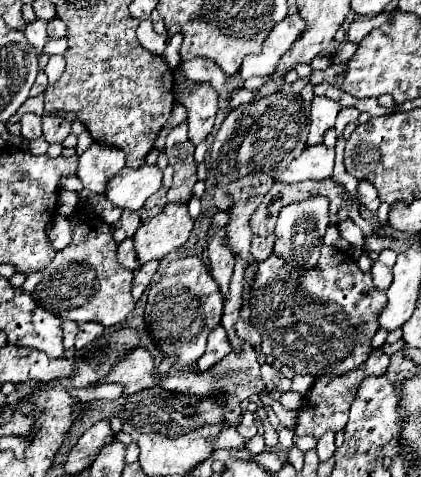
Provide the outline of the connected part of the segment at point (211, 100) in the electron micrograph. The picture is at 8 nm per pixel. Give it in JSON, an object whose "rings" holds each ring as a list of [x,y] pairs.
{"rings":[[[189,84],[191,92],[179,96],[179,102],[187,108],[187,126],[189,140],[199,144],[207,138],[213,128],[217,112],[217,92],[209,84]]]}

